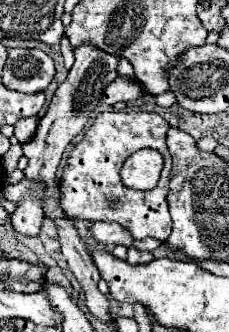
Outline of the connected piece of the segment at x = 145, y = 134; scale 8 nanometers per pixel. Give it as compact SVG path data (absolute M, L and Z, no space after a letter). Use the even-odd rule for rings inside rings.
M100 112L92 126L86 128L84 138L70 152L68 164L62 174L60 190L64 194L64 212L68 218L76 220L102 220L122 224L134 240L158 238L168 240L170 234L170 212L166 204L168 194L168 174L172 166L172 156L166 146L168 122L152 112ZM138 148L156 148L164 156L164 170L160 182L154 190L140 192L126 188L120 180L120 168L124 160Z

